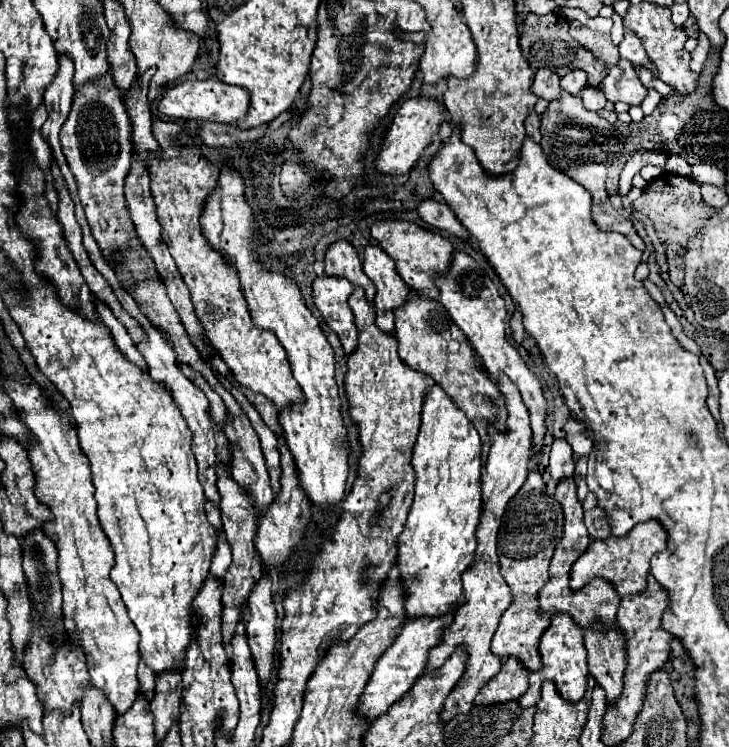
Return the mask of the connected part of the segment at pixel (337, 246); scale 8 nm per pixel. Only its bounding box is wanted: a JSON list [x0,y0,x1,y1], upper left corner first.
[324,240,374,300]

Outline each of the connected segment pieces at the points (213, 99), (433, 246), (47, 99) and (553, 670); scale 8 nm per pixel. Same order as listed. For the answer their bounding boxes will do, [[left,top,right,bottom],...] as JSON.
[[158,78,250,122],[370,220,454,300],[40,60,86,230],[520,612,588,706]]

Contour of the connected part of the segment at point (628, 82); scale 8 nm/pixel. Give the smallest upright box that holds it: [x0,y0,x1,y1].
[600,60,648,106]

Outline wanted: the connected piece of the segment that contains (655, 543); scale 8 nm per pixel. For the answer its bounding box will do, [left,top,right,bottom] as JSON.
[570,520,666,594]

